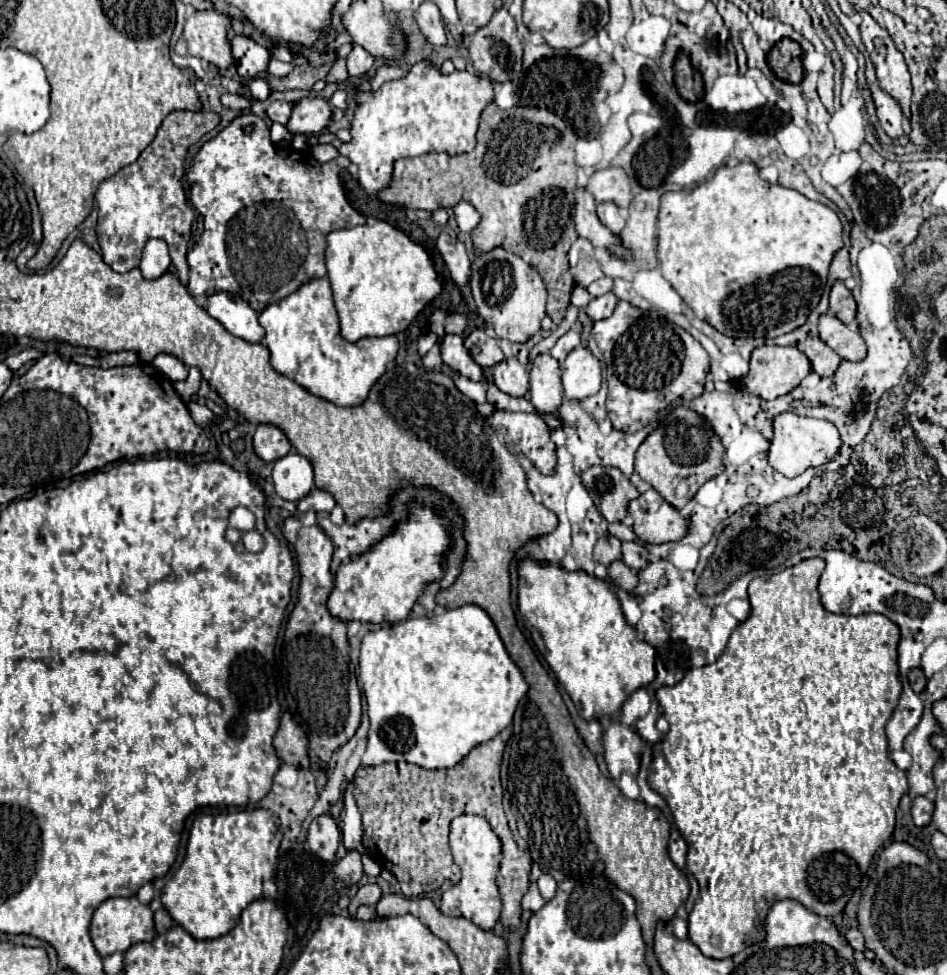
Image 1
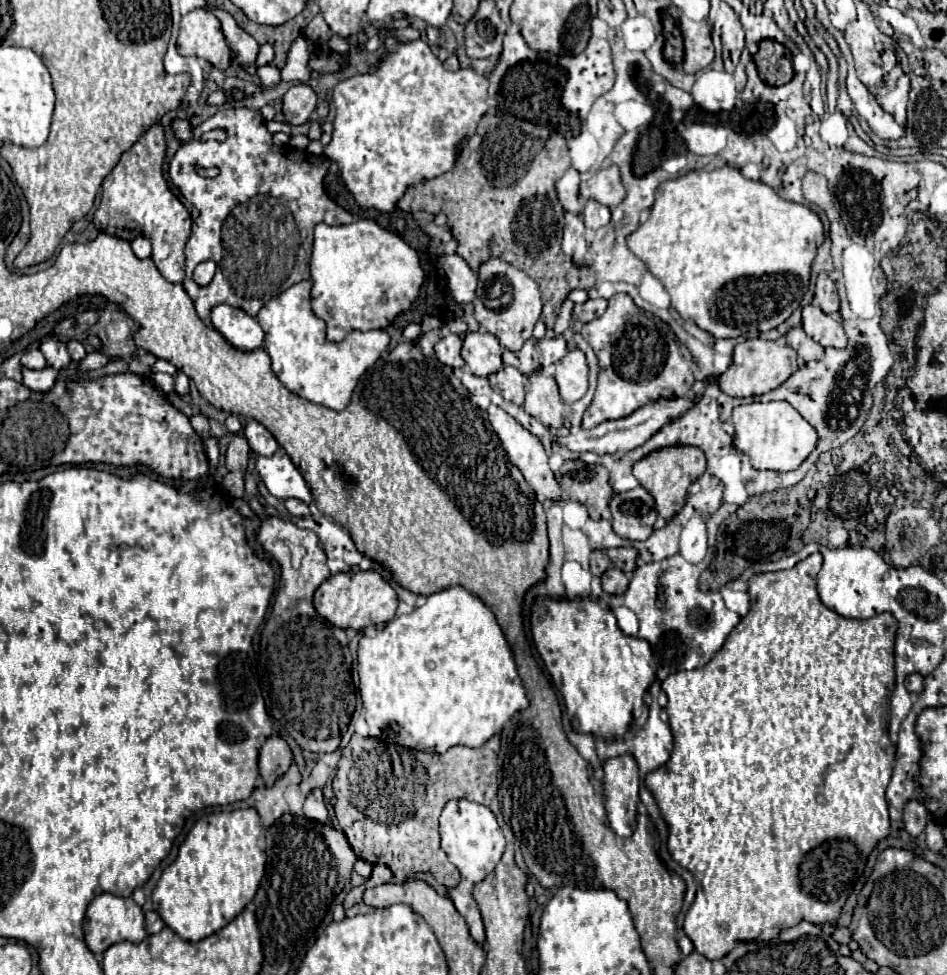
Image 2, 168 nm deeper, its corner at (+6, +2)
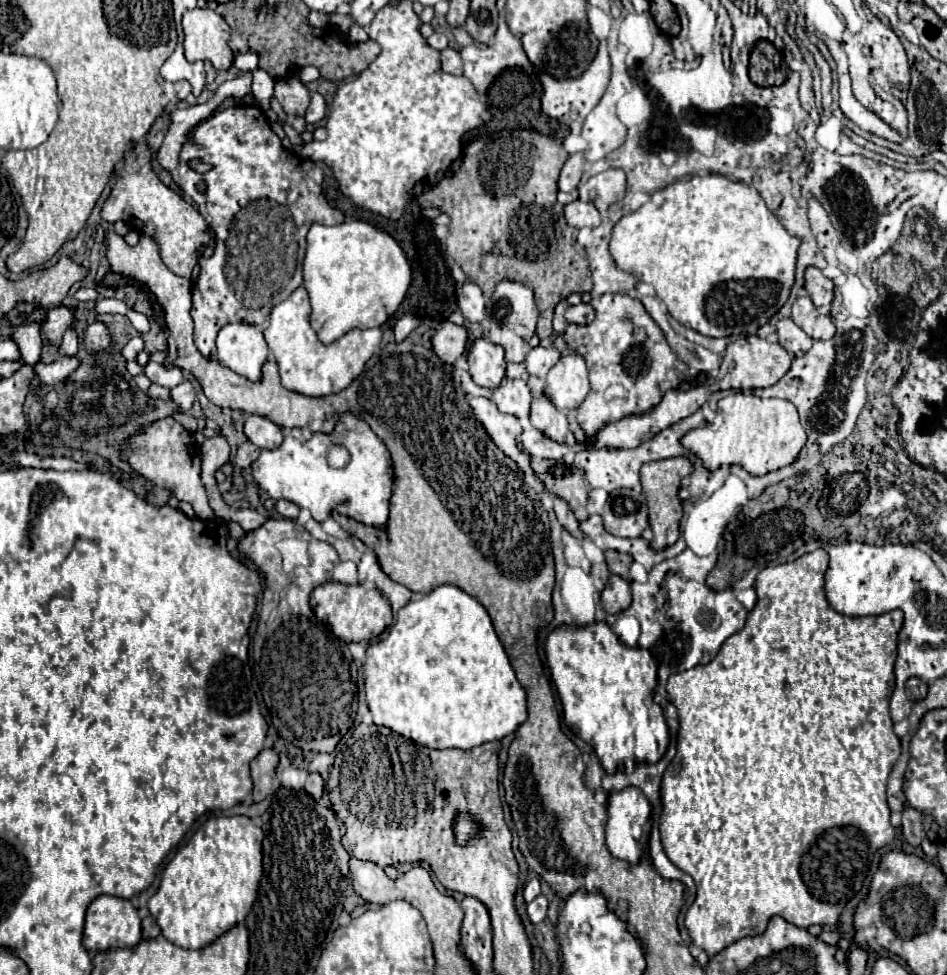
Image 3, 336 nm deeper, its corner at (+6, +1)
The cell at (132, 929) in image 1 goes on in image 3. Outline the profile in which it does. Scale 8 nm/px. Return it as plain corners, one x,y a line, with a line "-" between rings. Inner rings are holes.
98,896
92,900
86,912
86,924
84,924
84,948
90,954
96,952
106,952
112,948
134,948
142,940
142,930
140,930
140,918
136,908
132,906
130,900
116,898
116,896

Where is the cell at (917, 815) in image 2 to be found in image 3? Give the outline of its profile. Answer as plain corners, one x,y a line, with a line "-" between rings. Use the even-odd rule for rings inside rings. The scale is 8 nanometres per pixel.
912,806
904,808
902,830
904,830
904,838
908,840
908,844
920,846
920,842
924,840
924,828
922,828
922,814
916,808

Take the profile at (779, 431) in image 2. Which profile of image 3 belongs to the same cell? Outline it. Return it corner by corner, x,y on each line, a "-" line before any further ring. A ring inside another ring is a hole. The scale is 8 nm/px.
734,392
718,400
716,418
710,424
688,430
680,442
686,450
698,454
702,466
710,472
720,466
740,466
752,476
764,476
792,464
798,458
806,444
806,432
792,402

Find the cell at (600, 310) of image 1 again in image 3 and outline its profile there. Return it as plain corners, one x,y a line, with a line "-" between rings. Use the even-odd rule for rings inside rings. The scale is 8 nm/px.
578,304
578,306
570,306
566,310
566,320
570,324
590,324
594,320
594,308
590,304

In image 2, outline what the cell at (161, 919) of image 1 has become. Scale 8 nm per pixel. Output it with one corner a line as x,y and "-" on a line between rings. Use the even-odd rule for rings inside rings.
146,911
146,931
148,935
160,933
164,929
164,921
160,919
160,915
156,911

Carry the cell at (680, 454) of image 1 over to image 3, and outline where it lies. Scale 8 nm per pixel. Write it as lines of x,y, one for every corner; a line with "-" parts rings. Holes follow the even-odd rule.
682,456
648,462
640,470
642,490
646,494
646,502
650,508
648,520
650,520
650,528
652,528
652,540
650,540
652,550
664,550
664,548
672,546
680,536
678,522
682,518
682,502
678,500
678,490
680,490
680,480
684,476
690,476
690,472
692,472
692,462

